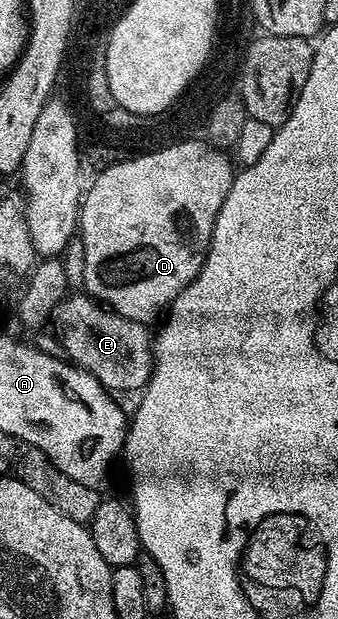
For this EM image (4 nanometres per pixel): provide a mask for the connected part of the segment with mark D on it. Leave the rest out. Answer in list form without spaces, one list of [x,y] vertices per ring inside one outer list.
[[[177,140],[171,146],[163,147],[162,150],[153,150],[150,154],[139,155],[138,158],[129,156],[124,162],[115,163],[114,166],[100,171],[96,177],[97,179],[90,186],[88,183],[87,189],[84,191],[79,219],[79,235],[82,238],[86,257],[84,293],[91,298],[96,298],[98,302],[109,307],[110,310],[114,310],[116,314],[127,320],[135,320],[146,324],[152,324],[153,321],[156,323],[173,305],[173,301],[193,283],[195,276],[199,276],[199,272],[203,268],[205,257],[209,251],[209,241],[213,239],[213,229],[217,223],[219,210],[223,208],[223,202],[227,200],[227,192],[231,188],[235,177],[234,163],[229,156],[215,154],[213,147],[210,150],[204,150],[204,146],[198,144],[190,145],[187,143],[183,146]]]

